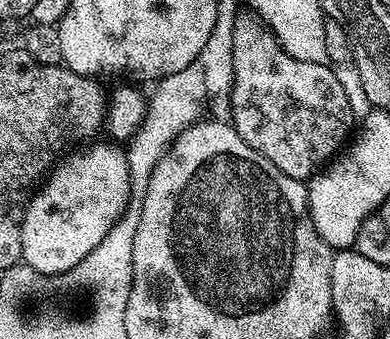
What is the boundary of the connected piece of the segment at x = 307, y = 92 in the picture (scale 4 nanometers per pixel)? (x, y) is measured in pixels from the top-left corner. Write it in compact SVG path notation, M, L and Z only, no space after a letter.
M236 16L233 27L230 124L273 167L306 182L348 140L353 114L343 81L330 64L293 59L258 16L250 16Z

